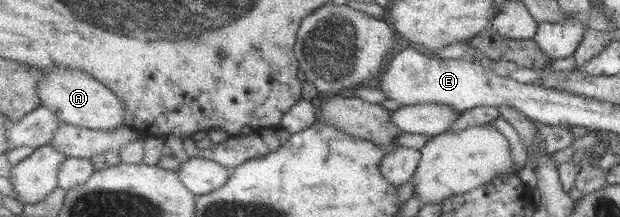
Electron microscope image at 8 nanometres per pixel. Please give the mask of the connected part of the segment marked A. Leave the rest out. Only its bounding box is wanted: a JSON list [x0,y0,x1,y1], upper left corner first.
[38,66,126,130]

